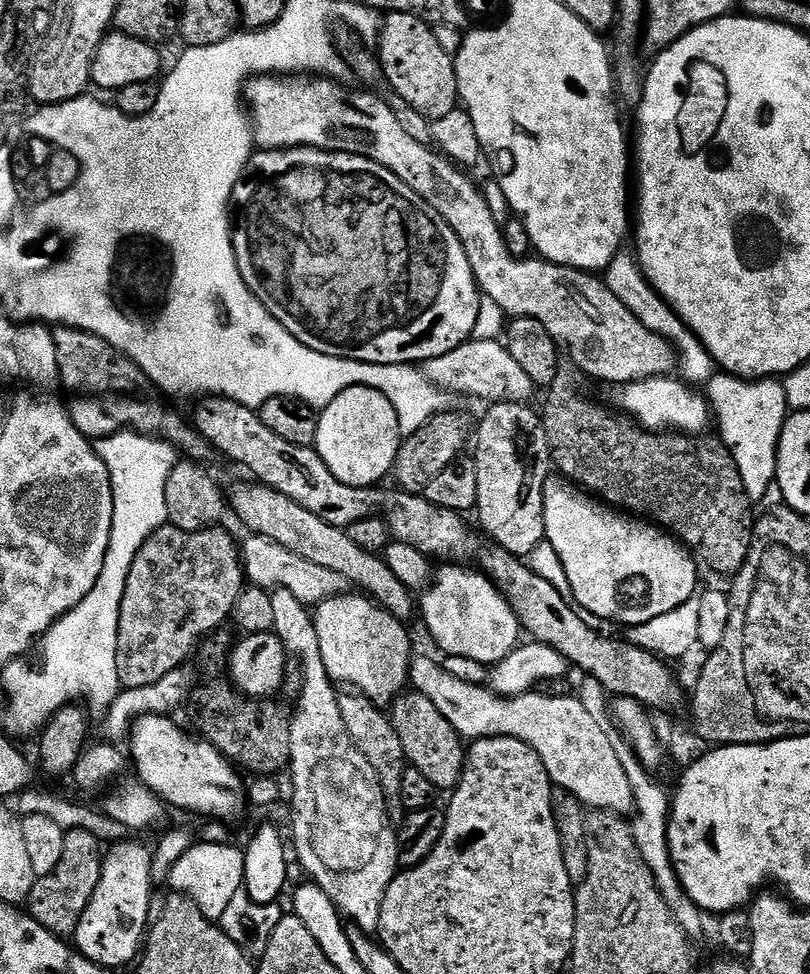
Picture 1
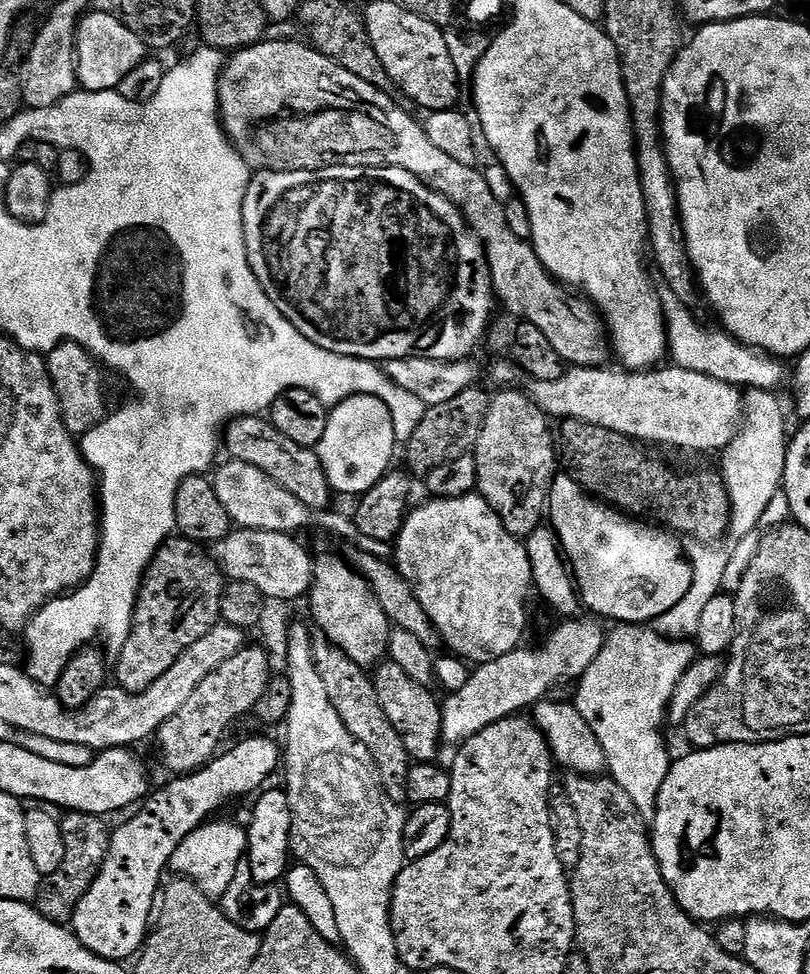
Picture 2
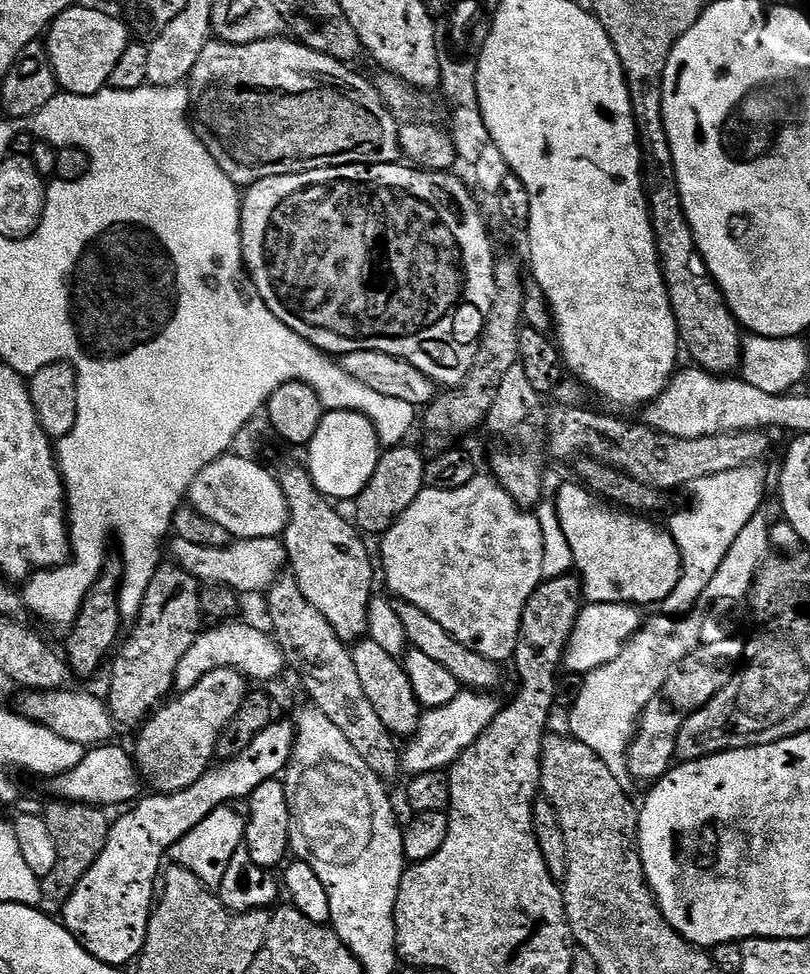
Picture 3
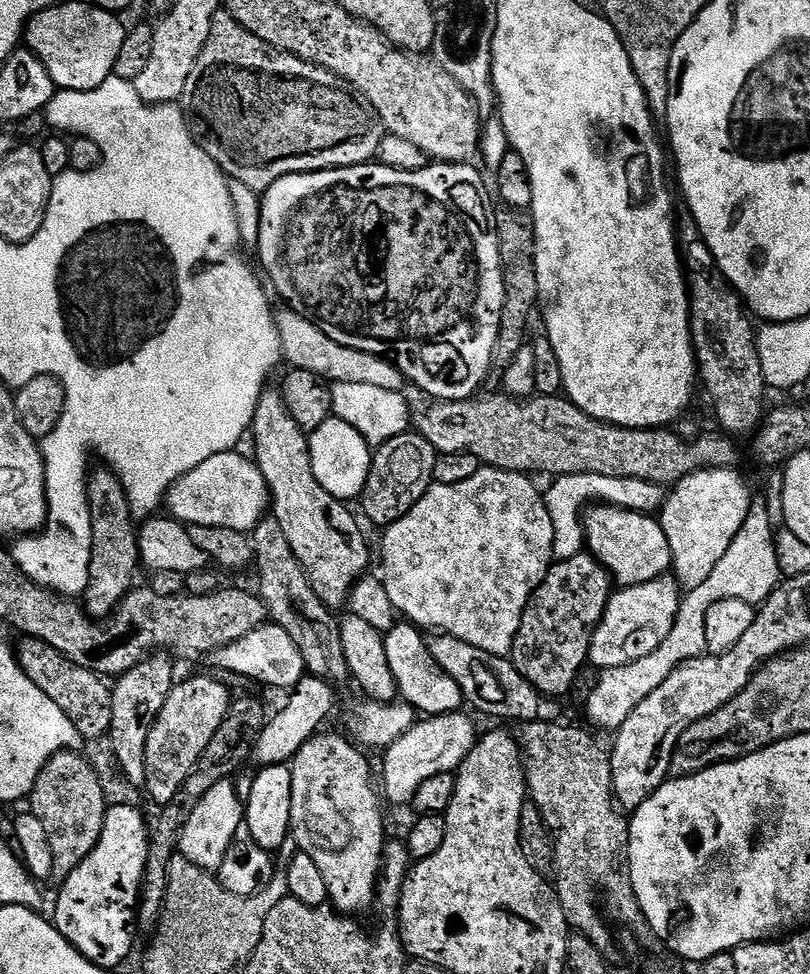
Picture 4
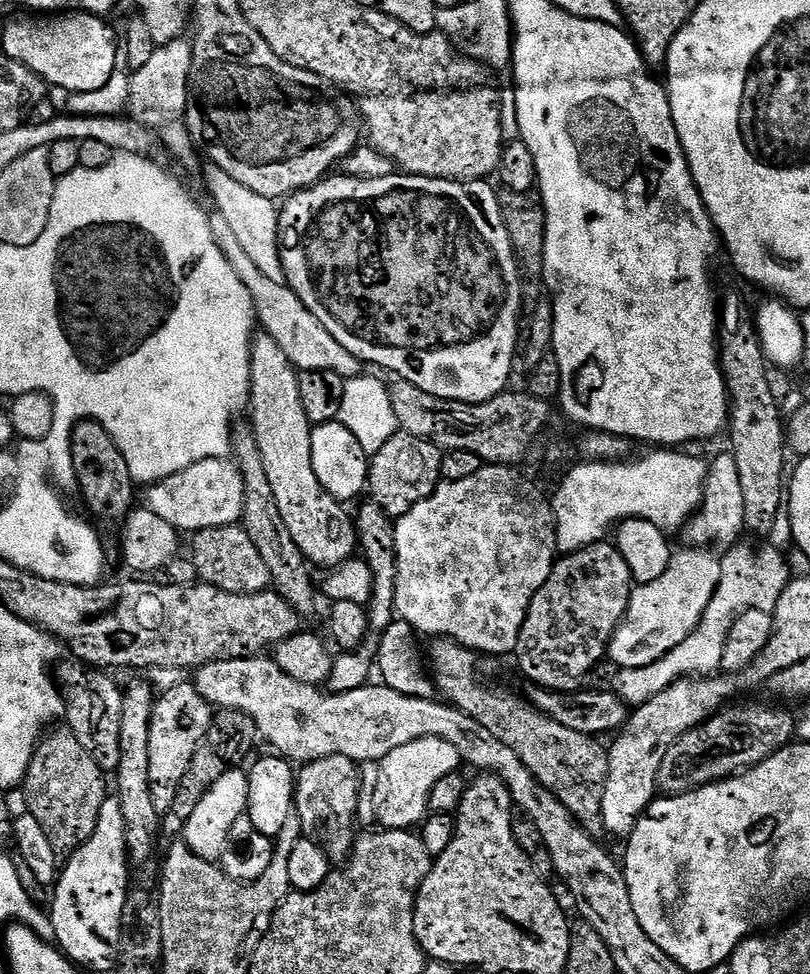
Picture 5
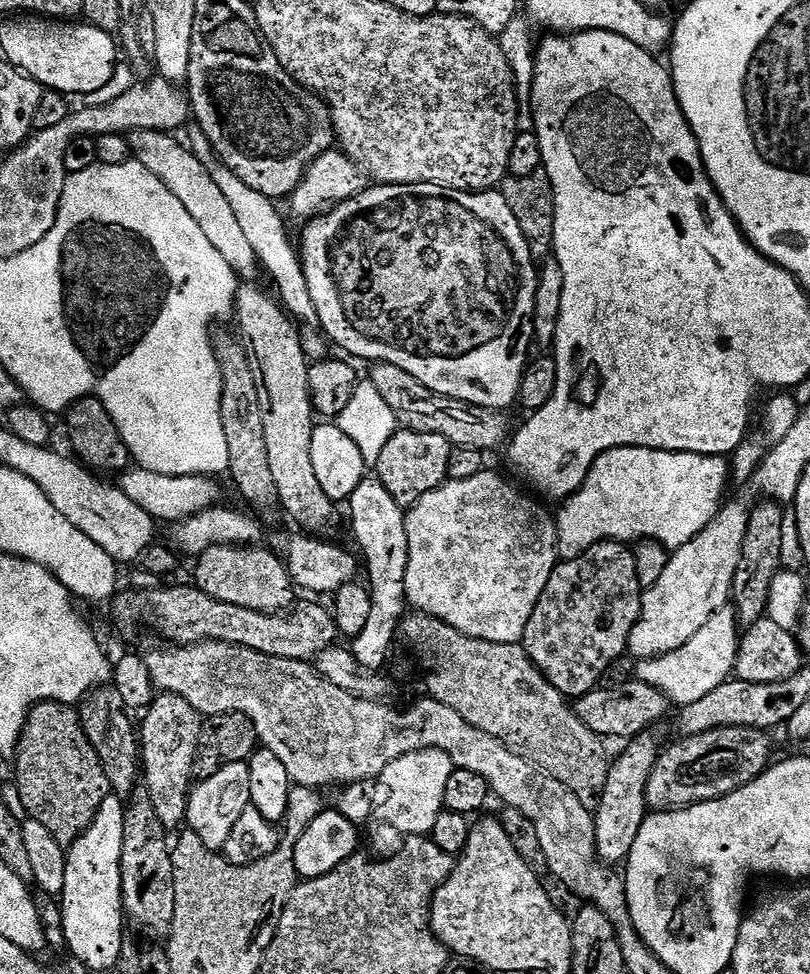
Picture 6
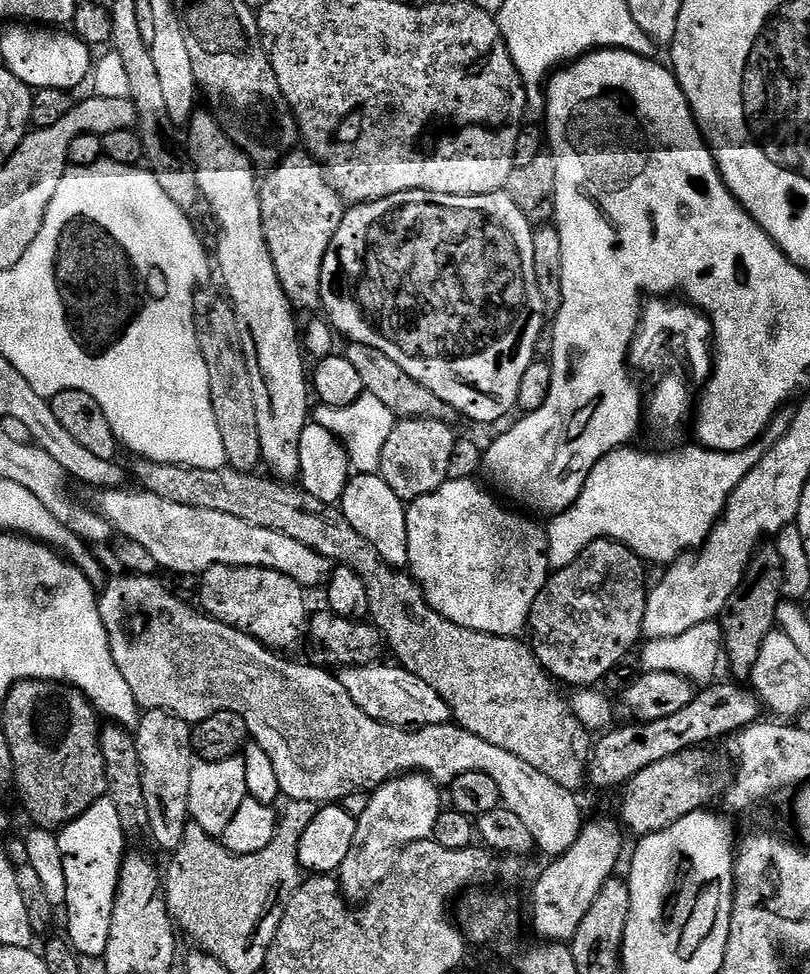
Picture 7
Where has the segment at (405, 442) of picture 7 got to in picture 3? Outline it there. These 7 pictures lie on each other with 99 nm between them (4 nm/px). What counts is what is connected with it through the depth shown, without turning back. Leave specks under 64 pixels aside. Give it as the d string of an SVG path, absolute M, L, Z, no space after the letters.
M392 446L381 451L380 461L366 486L360 491L354 501L356 516L354 523L361 533L377 532L383 534L394 526L397 518L407 510L410 502L418 498L418 494L424 489L424 466L426 456L423 456L416 448L409 446Z

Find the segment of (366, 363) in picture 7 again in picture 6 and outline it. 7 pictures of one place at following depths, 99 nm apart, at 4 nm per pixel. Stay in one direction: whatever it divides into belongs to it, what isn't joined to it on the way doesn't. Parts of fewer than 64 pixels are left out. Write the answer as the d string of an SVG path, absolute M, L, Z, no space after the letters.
M376 364L373 367L370 383L378 394L382 394L382 402L390 406L396 415L396 423L401 429L422 434L442 434L453 448L473 448L479 452L491 453L491 448L505 447L509 439L508 420L503 411L491 408L473 408L449 396L437 396L426 386L418 382L406 370L398 370L398 366Z

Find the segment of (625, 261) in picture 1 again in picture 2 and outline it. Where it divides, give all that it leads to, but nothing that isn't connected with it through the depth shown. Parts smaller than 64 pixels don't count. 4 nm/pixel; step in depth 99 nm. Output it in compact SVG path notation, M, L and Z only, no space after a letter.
M661 283L660 304L664 308L664 326L668 329L668 351L671 363L694 374L706 374L706 378L718 378L718 382L732 384L741 390L776 390L784 380L784 368L779 359L735 340L723 330L710 332L692 317L692 308L682 303L670 286Z

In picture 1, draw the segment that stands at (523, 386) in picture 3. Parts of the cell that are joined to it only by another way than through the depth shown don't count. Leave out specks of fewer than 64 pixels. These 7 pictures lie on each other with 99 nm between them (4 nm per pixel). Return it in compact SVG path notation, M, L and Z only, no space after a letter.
M496 402L480 420L480 429L474 432L474 459L478 470L478 502L475 515L480 515L480 524L495 547L510 554L527 558L534 546L544 538L544 483L553 471L552 451L546 438L541 413L524 402Z

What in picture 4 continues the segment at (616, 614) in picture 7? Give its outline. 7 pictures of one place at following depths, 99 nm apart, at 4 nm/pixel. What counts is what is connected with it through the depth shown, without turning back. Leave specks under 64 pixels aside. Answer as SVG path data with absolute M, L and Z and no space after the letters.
M581 554L574 558L556 560L549 568L546 578L534 591L526 610L522 614L522 622L518 626L518 634L514 638L514 646L510 653L513 666L539 692L553 698L564 698L564 695L576 684L580 671L588 664L588 651L594 630L602 620L602 614L612 597L614 581L603 566L590 554Z

